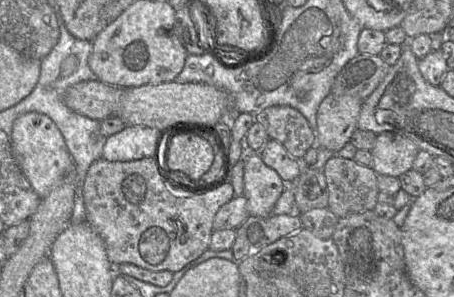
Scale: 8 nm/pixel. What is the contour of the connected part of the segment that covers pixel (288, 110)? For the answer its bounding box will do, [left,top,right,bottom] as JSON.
[255,106,316,159]

